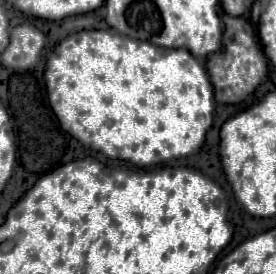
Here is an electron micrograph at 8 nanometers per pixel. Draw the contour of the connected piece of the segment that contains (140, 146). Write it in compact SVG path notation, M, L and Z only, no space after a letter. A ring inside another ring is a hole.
M80 31L52 51L44 77L50 107L66 133L110 159L124 159L138 167L200 151L214 121L214 89L206 69L188 49L164 49L114 31Z

